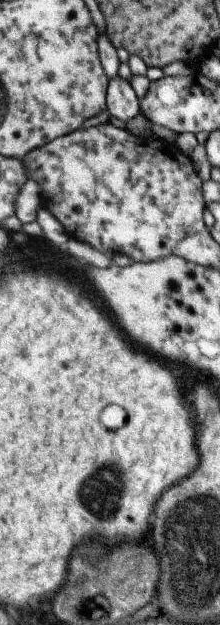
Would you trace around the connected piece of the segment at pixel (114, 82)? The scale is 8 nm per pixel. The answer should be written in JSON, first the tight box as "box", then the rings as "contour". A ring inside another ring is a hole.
{"box":[102,76,141,122],"contour":[[[117,76],[111,79],[109,86],[103,92],[102,108],[104,115],[129,122],[141,114],[141,101],[131,88],[129,80]]]}

